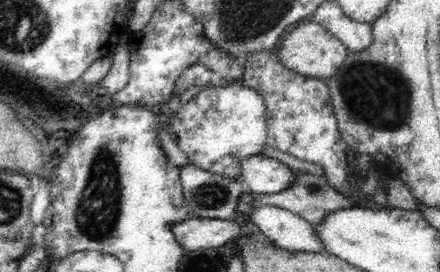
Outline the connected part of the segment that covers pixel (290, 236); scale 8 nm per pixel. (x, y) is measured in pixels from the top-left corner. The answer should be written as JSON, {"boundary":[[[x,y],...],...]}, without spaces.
{"boundary":[[[273,206],[255,207],[245,219],[251,219],[260,233],[284,250],[299,253],[327,252],[322,240],[316,235],[314,225],[291,211]]]}

